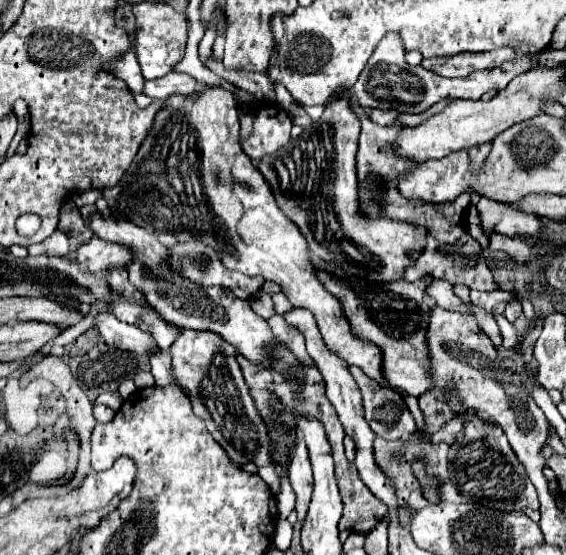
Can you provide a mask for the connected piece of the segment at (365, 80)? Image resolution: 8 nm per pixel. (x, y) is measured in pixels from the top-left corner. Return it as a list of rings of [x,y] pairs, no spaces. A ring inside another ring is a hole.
[[[386,35],[382,43],[374,49],[370,61],[366,63],[364,71],[358,77],[358,83],[352,87],[352,93],[356,95],[356,101],[362,107],[378,107],[378,109],[398,109],[402,113],[424,113],[434,103],[438,103],[442,97],[456,97],[456,99],[480,99],[488,91],[502,91],[508,81],[514,77],[534,69],[530,55],[522,55],[518,61],[504,62],[500,68],[476,71],[462,79],[444,79],[440,75],[434,75],[432,71],[426,71],[424,67],[410,67],[404,61],[402,53],[402,41],[398,35]]]

